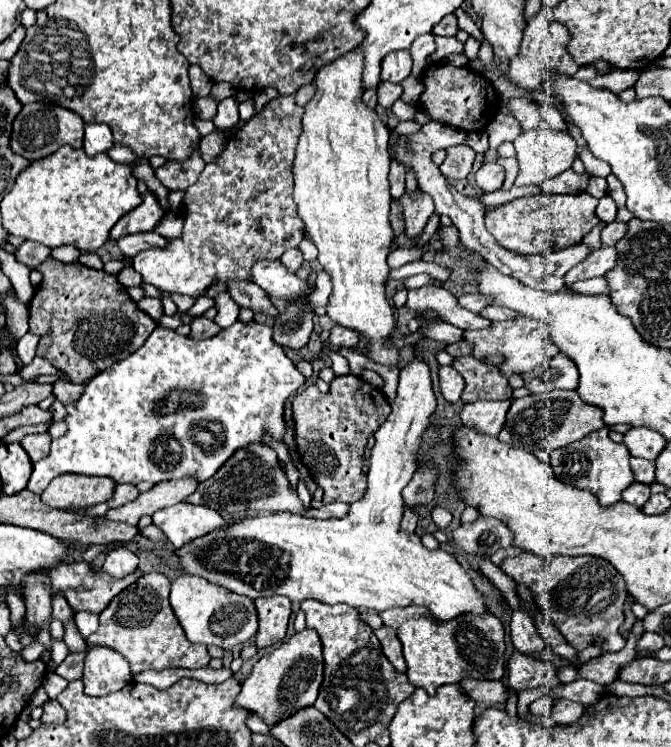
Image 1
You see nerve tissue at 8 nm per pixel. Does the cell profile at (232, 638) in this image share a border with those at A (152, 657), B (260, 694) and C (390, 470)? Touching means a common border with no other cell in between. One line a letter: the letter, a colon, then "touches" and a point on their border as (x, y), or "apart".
A: touches (178, 622)
B: apart
C: touches (234, 591)

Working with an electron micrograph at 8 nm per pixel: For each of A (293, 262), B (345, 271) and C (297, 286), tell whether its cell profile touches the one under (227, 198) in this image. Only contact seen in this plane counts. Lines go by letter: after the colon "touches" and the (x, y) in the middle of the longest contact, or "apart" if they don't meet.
A: touches (287, 249)
B: touches (293, 173)
C: touches (260, 259)

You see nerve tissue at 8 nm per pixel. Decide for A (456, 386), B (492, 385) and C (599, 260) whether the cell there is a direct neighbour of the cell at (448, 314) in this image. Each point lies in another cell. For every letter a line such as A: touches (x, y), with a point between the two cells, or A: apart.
A: apart
B: apart
C: apart

